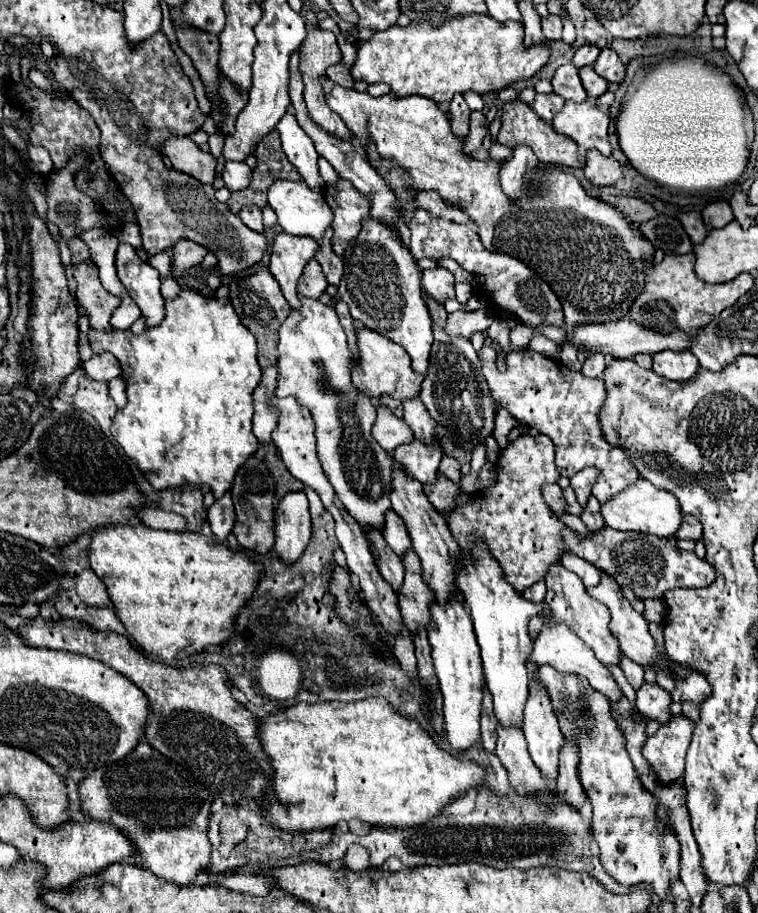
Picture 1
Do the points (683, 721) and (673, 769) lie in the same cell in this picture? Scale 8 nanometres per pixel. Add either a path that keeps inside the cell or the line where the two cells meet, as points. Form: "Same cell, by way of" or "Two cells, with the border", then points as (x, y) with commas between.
Same cell, by way of (679, 745), (670, 759)

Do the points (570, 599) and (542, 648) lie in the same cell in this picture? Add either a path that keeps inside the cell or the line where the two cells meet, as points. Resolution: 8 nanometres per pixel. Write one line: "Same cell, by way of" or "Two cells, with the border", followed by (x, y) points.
Two cells, with the border (546, 603), (551, 607), (553, 616), (556, 616), (557, 620), (565, 623), (566, 627), (569, 627), (569, 630), (574, 633)

